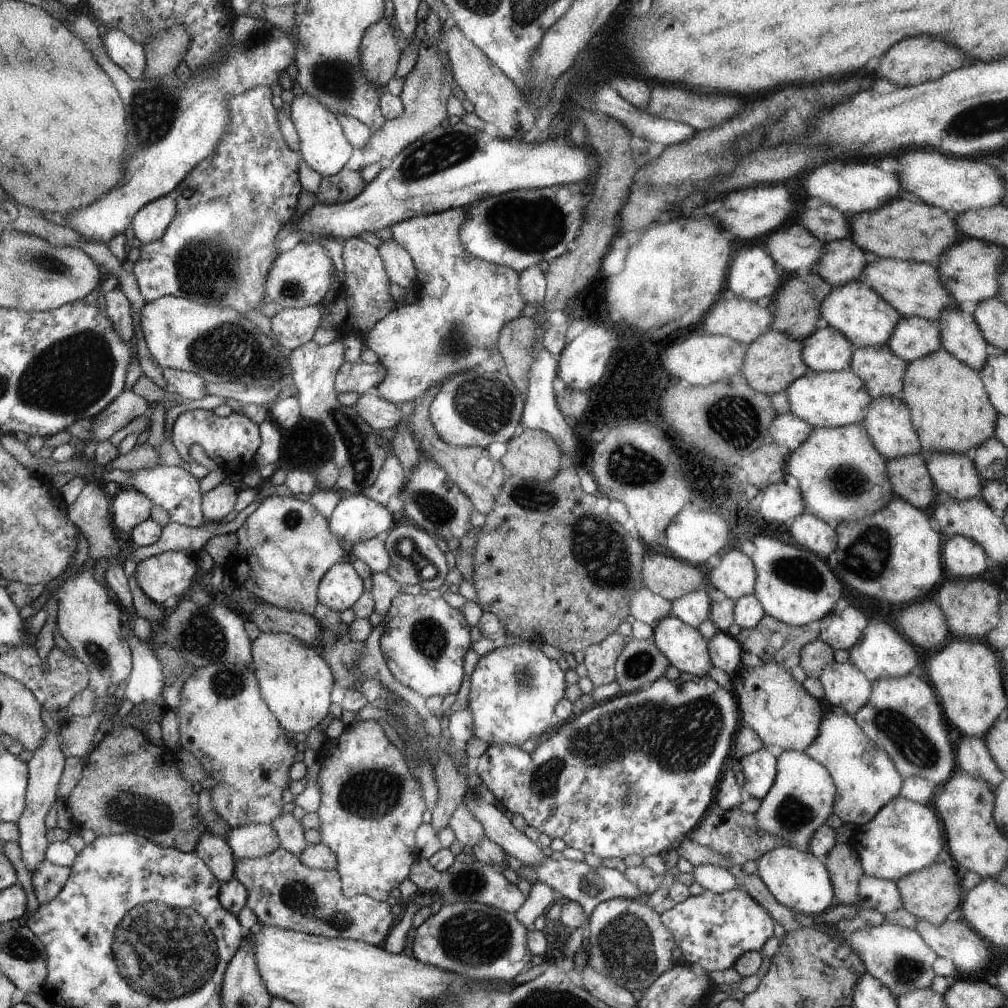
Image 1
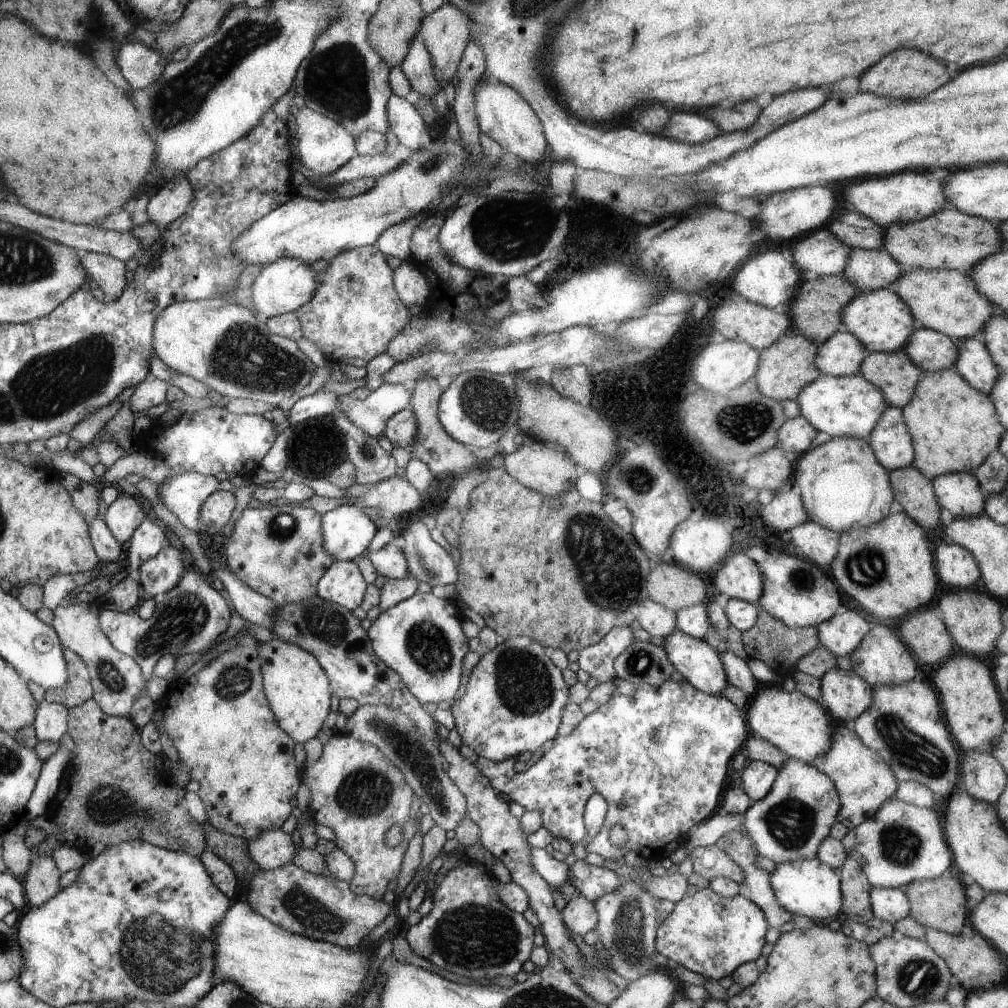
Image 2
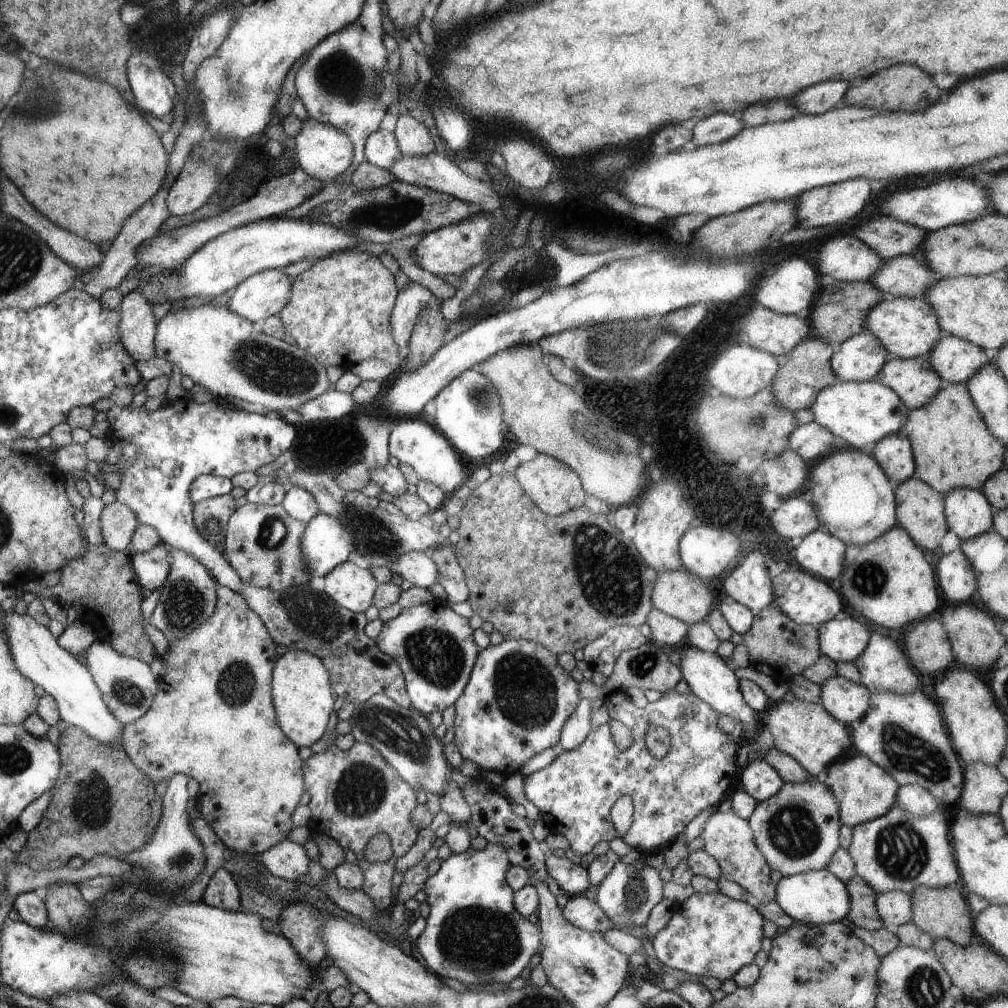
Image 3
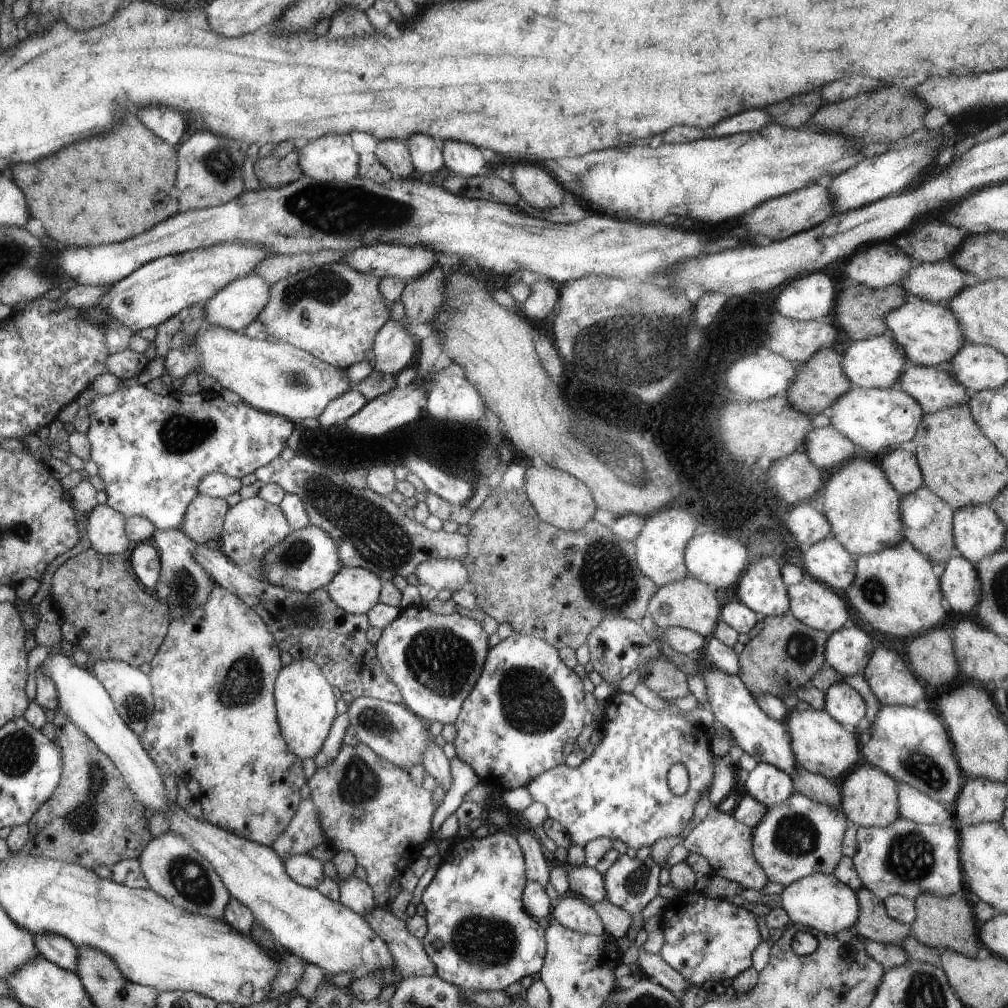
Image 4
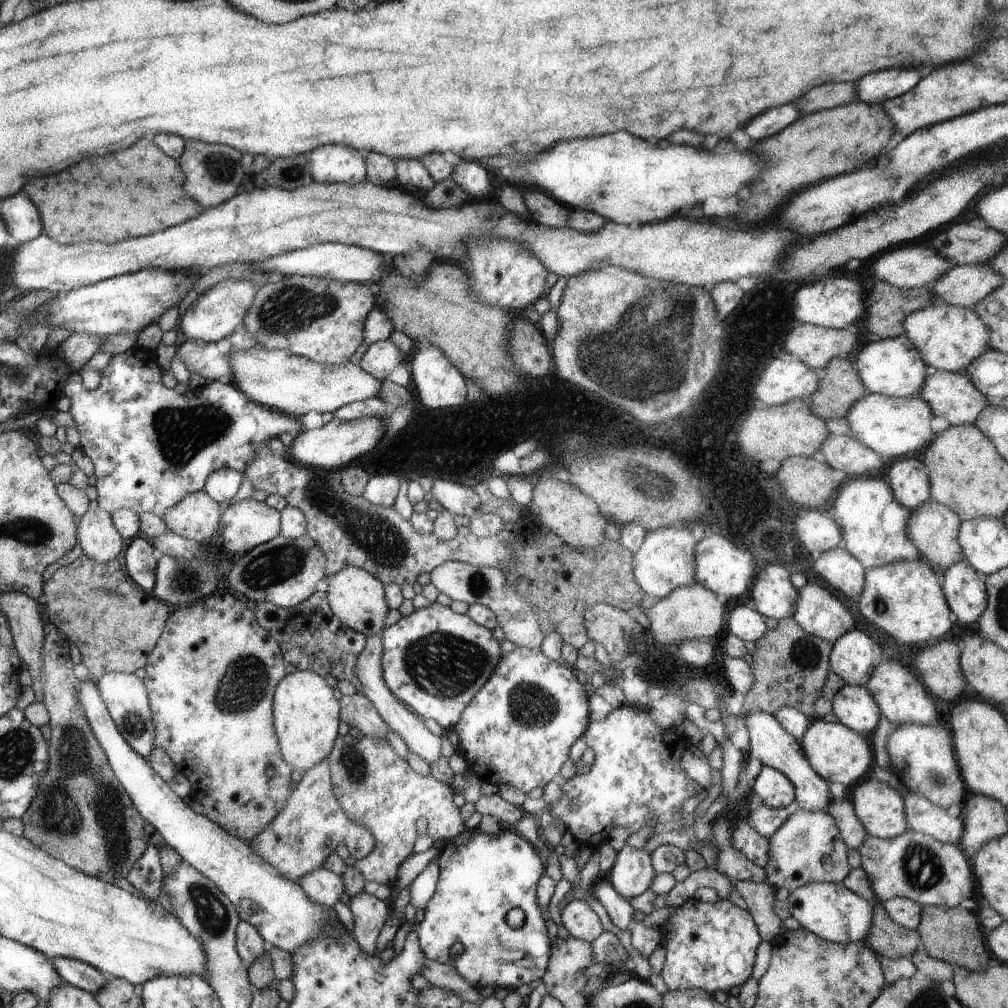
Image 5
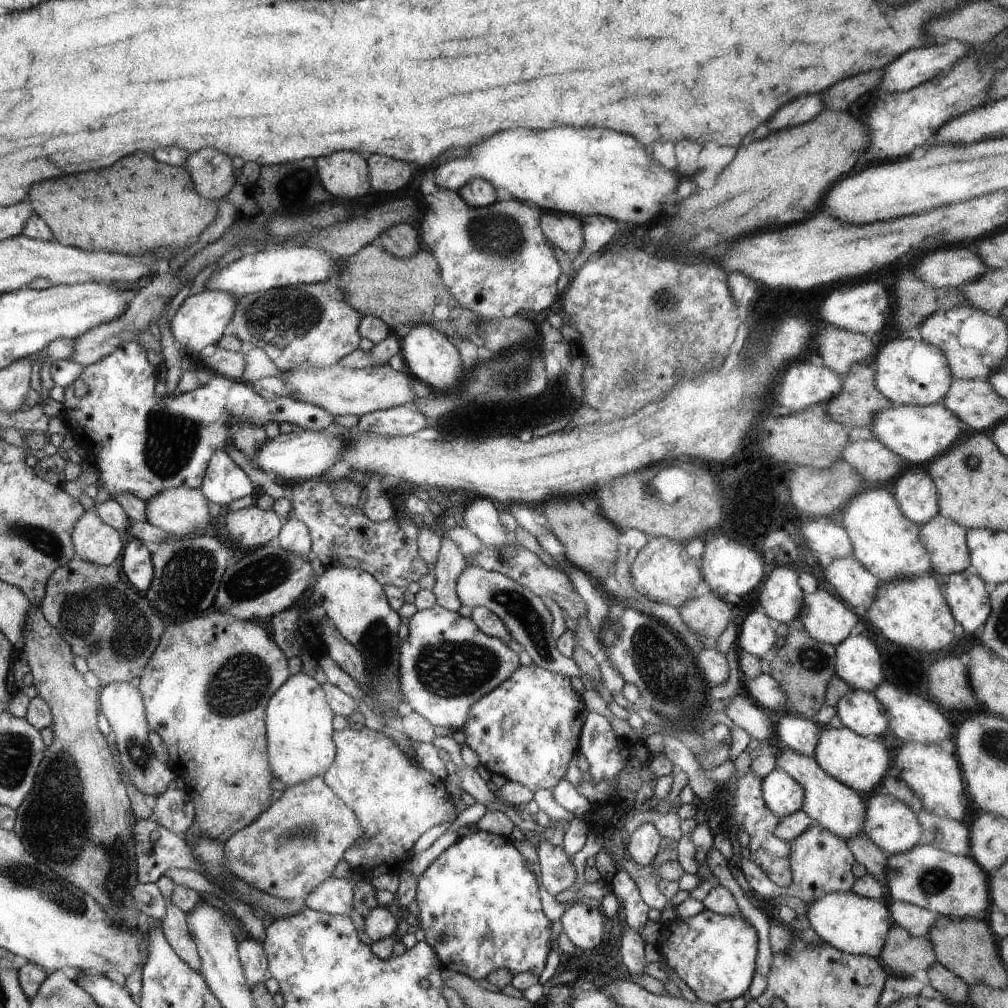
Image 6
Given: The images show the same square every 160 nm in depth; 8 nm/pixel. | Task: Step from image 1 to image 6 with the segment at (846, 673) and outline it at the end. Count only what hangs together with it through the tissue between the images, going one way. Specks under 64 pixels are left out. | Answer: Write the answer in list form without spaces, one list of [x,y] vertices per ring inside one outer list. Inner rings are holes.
[[[851,689],[835,707],[844,727],[862,736],[876,738],[889,727],[884,707],[870,691]]]

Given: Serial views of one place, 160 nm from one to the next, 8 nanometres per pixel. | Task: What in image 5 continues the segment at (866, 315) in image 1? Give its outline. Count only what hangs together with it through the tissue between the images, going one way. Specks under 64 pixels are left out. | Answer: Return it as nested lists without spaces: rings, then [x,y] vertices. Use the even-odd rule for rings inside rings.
[[[940,299],[934,300],[931,305],[922,310],[906,315],[903,327],[907,339],[915,346],[931,371],[966,373],[965,368],[968,368],[977,356],[985,353],[989,348],[988,327],[979,316],[976,316],[974,309],[949,305]]]

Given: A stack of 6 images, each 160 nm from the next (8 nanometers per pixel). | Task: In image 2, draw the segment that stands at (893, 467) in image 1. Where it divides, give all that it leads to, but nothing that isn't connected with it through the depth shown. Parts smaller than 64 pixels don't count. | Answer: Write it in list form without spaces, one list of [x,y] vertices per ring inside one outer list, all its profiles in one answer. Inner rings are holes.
[[[906,466],[889,472],[889,482],[894,494],[895,506],[908,514],[926,532],[940,526],[941,508],[933,485],[918,468]]]

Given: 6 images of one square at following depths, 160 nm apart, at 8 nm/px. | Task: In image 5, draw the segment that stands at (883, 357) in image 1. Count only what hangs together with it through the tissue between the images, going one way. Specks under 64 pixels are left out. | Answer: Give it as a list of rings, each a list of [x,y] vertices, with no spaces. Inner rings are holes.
[[[931,371],[930,375],[923,380],[921,390],[913,394],[914,397],[925,400],[935,416],[946,418],[950,425],[973,424],[978,415],[991,403],[969,379],[964,372]]]

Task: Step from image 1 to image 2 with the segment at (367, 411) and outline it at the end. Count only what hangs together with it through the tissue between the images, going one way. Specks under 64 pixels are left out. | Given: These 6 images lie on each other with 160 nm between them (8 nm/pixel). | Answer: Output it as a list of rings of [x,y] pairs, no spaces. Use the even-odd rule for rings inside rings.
[[[412,403],[397,415],[392,416],[386,422],[386,430],[383,434],[392,443],[394,448],[404,448],[410,452],[410,446],[416,440],[418,424],[416,424],[416,414],[412,410]]]

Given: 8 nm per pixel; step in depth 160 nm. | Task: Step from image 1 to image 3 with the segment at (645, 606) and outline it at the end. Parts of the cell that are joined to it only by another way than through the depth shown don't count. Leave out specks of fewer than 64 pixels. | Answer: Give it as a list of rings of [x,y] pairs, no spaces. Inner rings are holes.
[[[653,608],[646,618],[646,623],[652,629],[652,641],[658,646],[684,647],[690,626]]]

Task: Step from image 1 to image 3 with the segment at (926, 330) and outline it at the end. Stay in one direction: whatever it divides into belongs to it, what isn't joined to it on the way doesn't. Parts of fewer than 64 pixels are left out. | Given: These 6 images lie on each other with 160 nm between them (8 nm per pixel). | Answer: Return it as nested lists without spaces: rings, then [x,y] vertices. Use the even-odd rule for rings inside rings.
[[[947,334],[936,342],[929,360],[934,372],[949,384],[966,384],[986,364],[994,362],[984,349]]]

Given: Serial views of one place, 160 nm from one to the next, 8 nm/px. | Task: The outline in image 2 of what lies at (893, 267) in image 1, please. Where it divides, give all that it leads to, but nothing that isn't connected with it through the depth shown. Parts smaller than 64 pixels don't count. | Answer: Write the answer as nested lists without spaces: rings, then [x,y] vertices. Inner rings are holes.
[[[906,268],[890,289],[908,304],[916,320],[916,327],[940,332],[954,341],[980,337],[986,322],[992,316],[1005,316],[1006,313],[1000,306],[992,304],[986,296],[982,296],[982,292],[978,292],[971,275],[962,272]]]

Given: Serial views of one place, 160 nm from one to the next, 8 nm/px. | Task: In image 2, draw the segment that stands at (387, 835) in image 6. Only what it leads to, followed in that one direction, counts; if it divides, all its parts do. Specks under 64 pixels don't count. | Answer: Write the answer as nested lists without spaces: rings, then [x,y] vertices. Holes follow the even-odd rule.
[[[335,732],[332,738],[323,745],[320,758],[310,766],[303,766],[302,782],[312,794],[310,796],[309,818],[316,824],[332,828],[334,836],[336,836],[337,849],[342,850],[357,866],[354,880],[349,882],[353,893],[370,896],[374,900],[382,900],[384,892],[388,890],[390,880],[398,878],[408,842],[418,832],[418,824],[420,824],[420,820],[414,818],[410,812],[413,788],[410,788],[404,774],[376,746],[356,740],[348,734]],[[395,825],[401,826],[403,838],[397,846],[388,847],[385,844],[385,834]]]

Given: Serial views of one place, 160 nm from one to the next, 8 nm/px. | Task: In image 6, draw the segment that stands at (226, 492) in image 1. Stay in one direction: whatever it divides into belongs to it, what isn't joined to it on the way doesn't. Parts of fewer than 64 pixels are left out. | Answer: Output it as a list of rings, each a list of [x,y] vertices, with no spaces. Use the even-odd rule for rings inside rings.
[[[171,488],[147,502],[148,522],[165,530],[170,537],[183,540],[210,522],[208,500],[200,489]]]

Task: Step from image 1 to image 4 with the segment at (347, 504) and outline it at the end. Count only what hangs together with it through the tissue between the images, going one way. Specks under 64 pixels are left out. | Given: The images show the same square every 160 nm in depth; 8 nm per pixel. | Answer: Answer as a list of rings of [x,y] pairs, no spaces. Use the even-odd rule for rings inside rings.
[[[309,524],[304,528],[293,530],[290,536],[267,553],[263,561],[263,575],[264,579],[272,584],[308,594],[326,586],[342,567],[338,542],[334,540],[334,536],[318,525]]]

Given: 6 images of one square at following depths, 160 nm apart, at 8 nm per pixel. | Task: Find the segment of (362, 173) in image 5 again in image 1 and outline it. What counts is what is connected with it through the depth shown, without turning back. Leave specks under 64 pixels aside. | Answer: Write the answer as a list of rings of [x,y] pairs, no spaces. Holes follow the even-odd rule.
[[[296,92],[291,106],[287,107],[290,118],[294,123],[300,142],[300,151],[306,164],[321,177],[334,176],[344,169],[345,164],[353,154],[353,144],[345,136],[341,122],[326,108],[322,102],[318,102],[314,96],[304,92]]]

